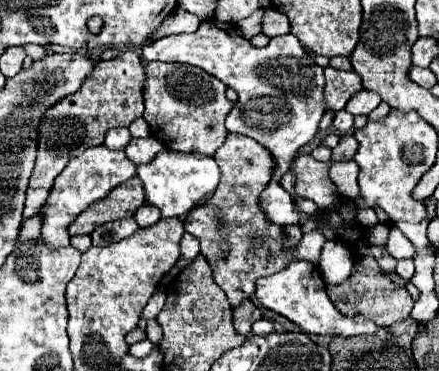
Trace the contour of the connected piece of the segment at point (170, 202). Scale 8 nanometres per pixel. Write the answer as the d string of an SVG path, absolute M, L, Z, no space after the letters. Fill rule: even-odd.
M164 149L148 165L138 165L138 177L144 183L146 201L158 207L162 217L182 217L194 209L208 193L216 189L218 173L220 169L214 159L200 157L200 153L172 153L170 149Z

